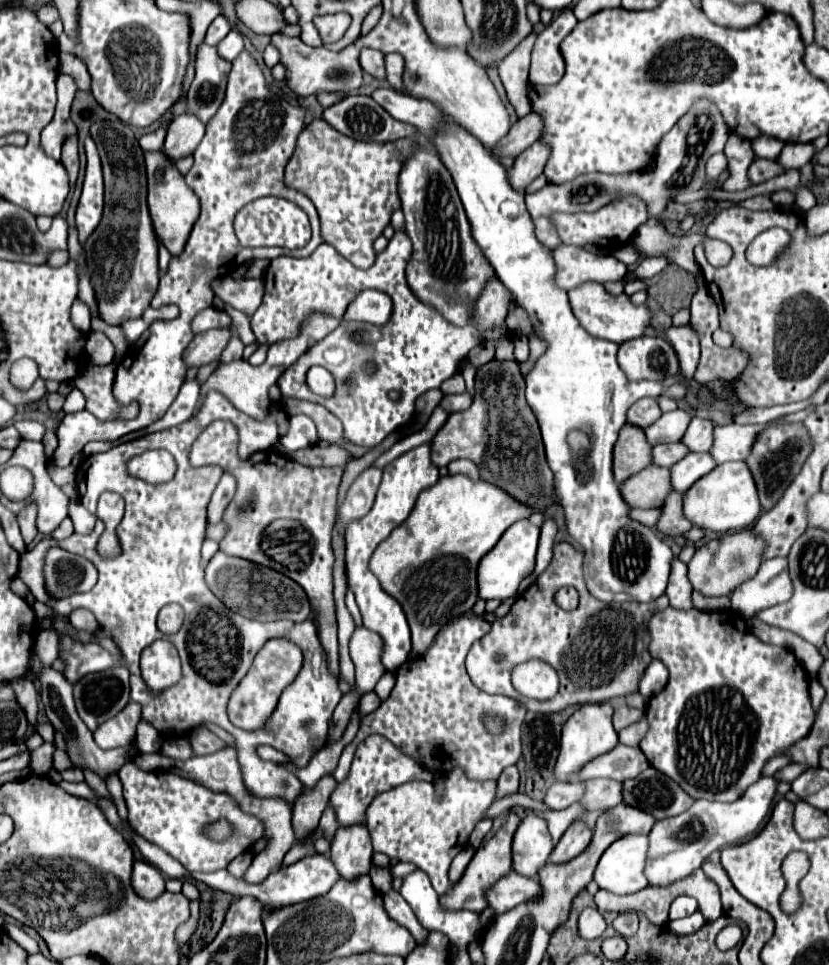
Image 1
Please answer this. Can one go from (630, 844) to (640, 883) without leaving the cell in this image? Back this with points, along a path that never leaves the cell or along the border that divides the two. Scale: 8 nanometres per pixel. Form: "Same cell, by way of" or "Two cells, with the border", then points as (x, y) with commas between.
Same cell, by way of (628, 864)

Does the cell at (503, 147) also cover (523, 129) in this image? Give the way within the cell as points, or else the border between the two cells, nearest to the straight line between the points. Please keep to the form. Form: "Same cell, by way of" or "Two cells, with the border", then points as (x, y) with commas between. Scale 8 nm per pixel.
Same cell, by way of (516, 143)

